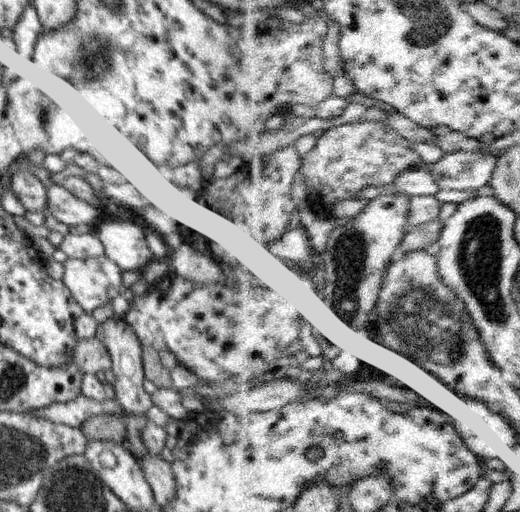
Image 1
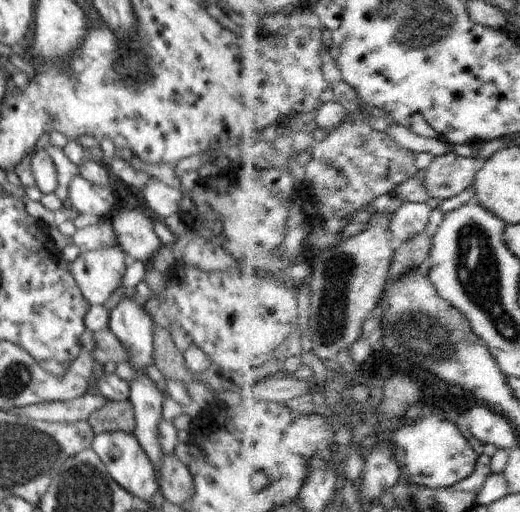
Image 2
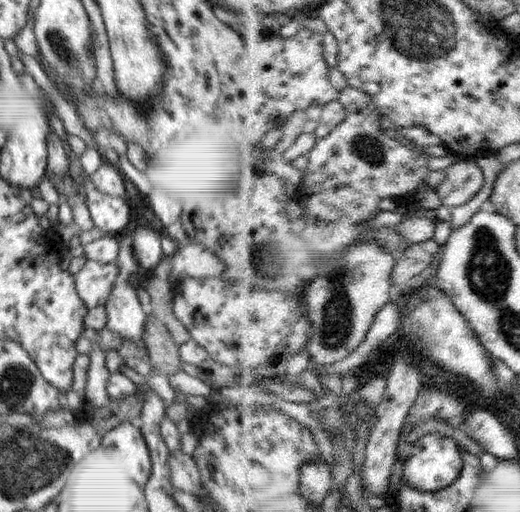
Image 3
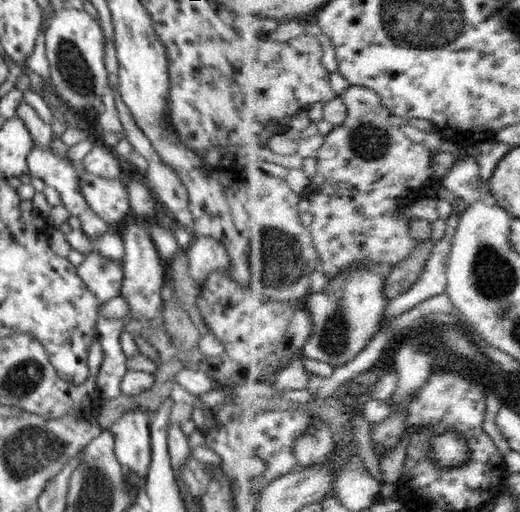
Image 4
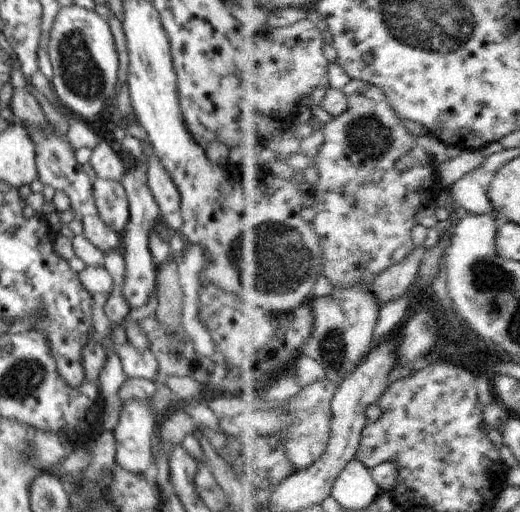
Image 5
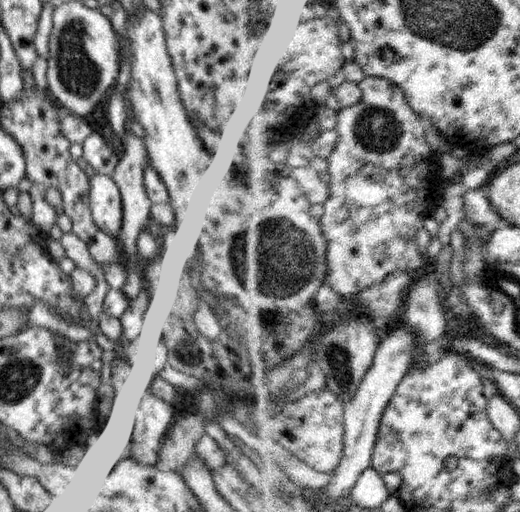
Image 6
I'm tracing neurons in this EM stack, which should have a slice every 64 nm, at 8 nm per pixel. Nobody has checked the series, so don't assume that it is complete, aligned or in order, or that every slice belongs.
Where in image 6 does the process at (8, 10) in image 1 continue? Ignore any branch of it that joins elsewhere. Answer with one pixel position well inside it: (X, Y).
(20, 8)

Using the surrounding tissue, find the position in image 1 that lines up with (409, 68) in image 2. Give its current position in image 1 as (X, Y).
(419, 65)

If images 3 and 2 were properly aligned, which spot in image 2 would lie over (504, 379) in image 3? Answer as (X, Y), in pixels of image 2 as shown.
(508, 378)

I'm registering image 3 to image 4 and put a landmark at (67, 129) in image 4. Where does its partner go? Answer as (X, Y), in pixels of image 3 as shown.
(78, 134)

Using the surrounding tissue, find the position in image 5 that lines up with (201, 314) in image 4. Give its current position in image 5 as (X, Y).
(189, 317)

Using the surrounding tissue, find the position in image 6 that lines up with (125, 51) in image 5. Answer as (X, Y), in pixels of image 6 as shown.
(118, 47)

